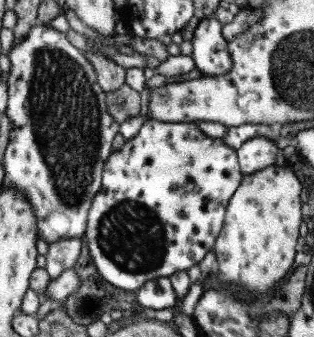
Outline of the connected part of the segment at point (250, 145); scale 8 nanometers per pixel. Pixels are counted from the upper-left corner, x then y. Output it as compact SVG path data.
M255 136L244 141L236 152L243 175L249 175L274 165L282 155L281 145L277 145L265 136Z

